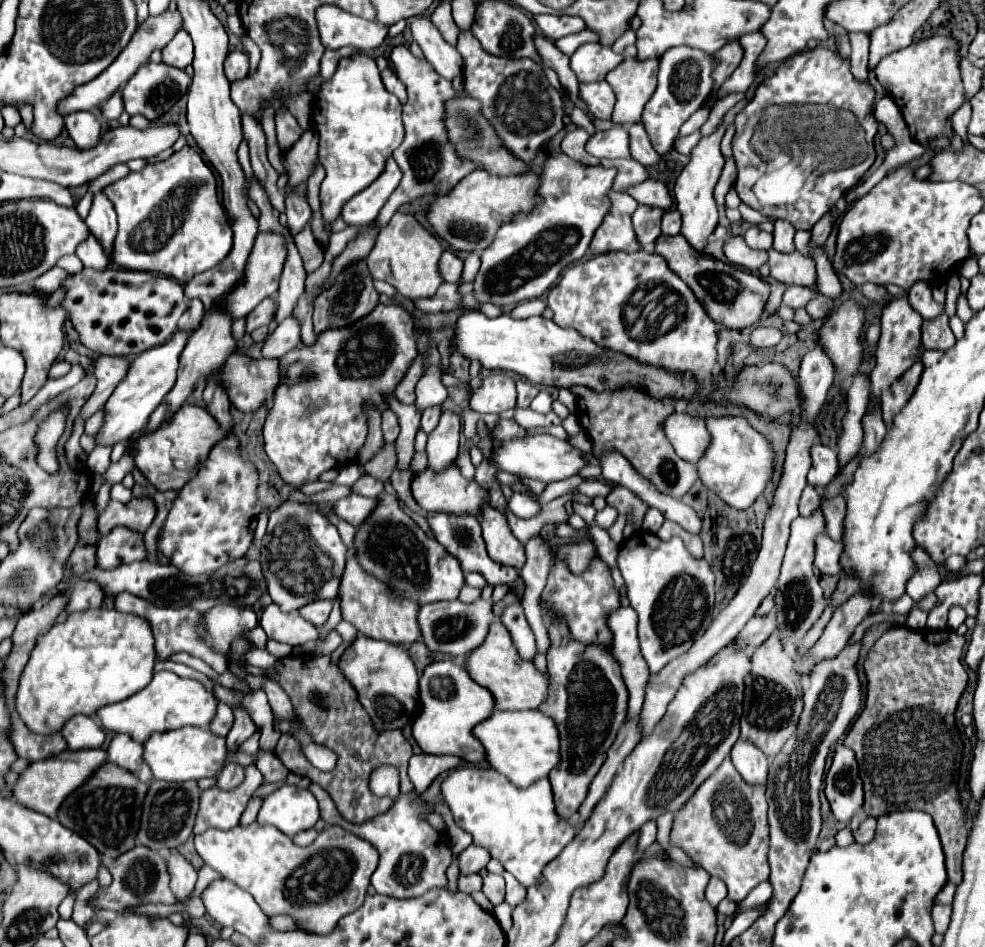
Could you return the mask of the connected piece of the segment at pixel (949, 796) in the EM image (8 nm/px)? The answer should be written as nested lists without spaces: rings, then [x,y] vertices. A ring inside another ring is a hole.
[[[890,627],[874,643],[862,663],[868,679],[866,703],[844,737],[844,743],[854,749],[860,765],[860,777],[864,781],[864,811],[870,817],[904,809],[930,813],[942,841],[948,881],[954,885],[960,885],[962,881],[962,853],[968,839],[964,805],[960,803],[956,789],[962,741],[954,723],[958,699],[968,683],[968,673],[962,663],[964,643],[966,639],[954,631],[910,631],[906,627]]]

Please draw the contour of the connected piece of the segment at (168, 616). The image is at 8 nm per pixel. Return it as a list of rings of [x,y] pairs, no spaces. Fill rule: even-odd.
[[[118,595],[116,599],[116,609],[122,613],[134,613],[138,617],[144,617],[154,633],[154,645],[156,645],[156,653],[158,657],[164,661],[168,659],[172,653],[180,653],[186,651],[194,657],[200,657],[202,661],[206,661],[218,675],[222,675],[228,669],[228,661],[224,655],[220,655],[218,651],[214,651],[204,639],[202,639],[202,613],[194,611],[192,607],[182,607],[182,609],[162,609],[162,607],[154,607],[154,603],[136,597],[136,595]],[[204,641],[204,643],[202,643]]]

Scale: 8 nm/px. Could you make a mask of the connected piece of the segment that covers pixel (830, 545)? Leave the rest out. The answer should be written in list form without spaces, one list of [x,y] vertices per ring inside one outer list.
[[[822,533],[822,535],[818,535],[814,545],[816,545],[816,561],[814,561],[814,565],[826,575],[840,575],[842,573],[842,567],[840,567],[842,543],[832,541],[826,533]]]

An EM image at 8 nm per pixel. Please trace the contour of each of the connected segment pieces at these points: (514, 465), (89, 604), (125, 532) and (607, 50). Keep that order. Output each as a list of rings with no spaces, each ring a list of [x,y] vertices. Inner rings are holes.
[[[526,435],[524,439],[514,439],[514,441],[504,441],[502,447],[494,453],[494,467],[496,469],[504,469],[508,473],[518,473],[522,477],[532,477],[544,483],[552,483],[552,481],[562,481],[568,477],[574,477],[582,471],[582,467],[586,467],[586,459],[582,455],[580,449],[572,447],[570,443],[556,439],[552,435]]]
[[[78,583],[78,587],[70,589],[64,615],[70,615],[74,611],[86,611],[86,609],[98,609],[102,605],[102,591],[94,587],[94,583]]]
[[[116,527],[110,535],[98,539],[96,545],[96,567],[114,569],[122,563],[132,563],[134,559],[146,559],[142,551],[142,535],[126,527]]]
[[[584,43],[570,57],[570,67],[576,73],[578,81],[602,81],[608,71],[624,61],[624,55],[614,53],[612,47],[604,47],[600,43]]]

